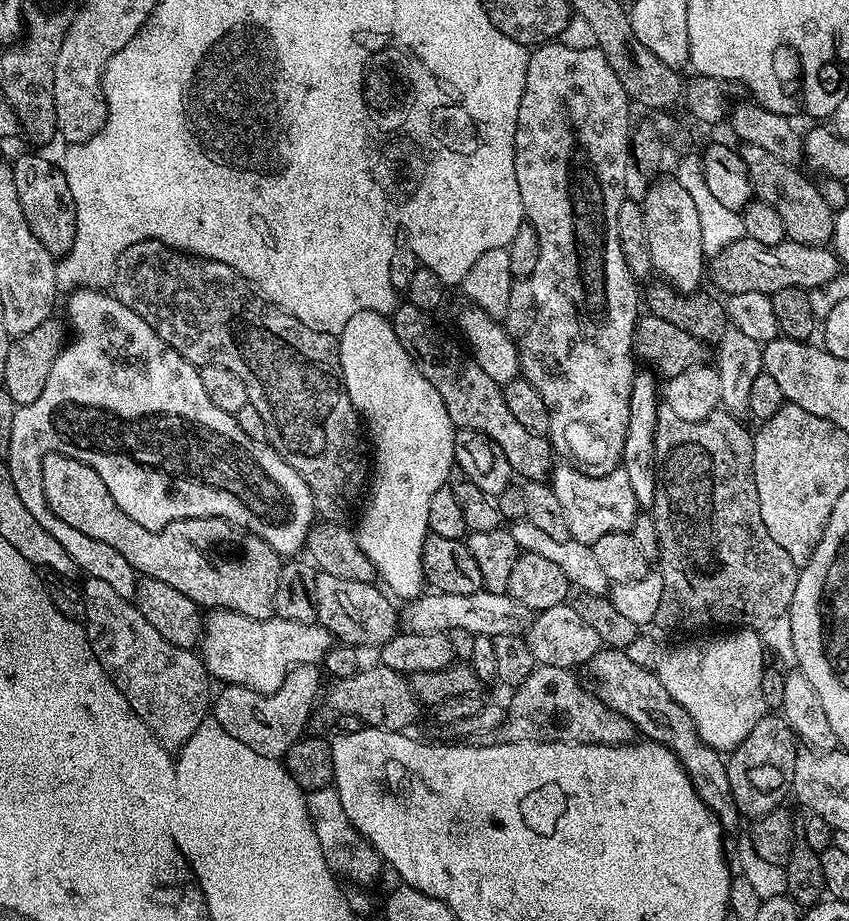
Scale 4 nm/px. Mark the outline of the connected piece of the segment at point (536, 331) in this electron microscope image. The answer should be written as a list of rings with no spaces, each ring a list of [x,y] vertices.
[[[549,42],[539,45],[529,55],[528,69],[526,70],[526,86],[522,94],[522,102],[518,106],[518,126],[516,127],[516,153],[514,154],[514,174],[518,174],[518,194],[522,198],[522,206],[524,207],[524,214],[527,223],[534,226],[534,230],[538,234],[538,242],[540,243],[540,253],[538,254],[538,266],[534,266],[534,270],[526,277],[517,279],[510,290],[510,298],[506,302],[506,313],[508,312],[508,322],[506,321],[506,329],[511,336],[513,342],[517,346],[517,354],[520,356],[520,371],[523,379],[528,380],[534,386],[534,390],[538,390],[538,394],[542,394],[542,402],[546,402],[546,410],[550,414],[550,430],[547,437],[552,442],[553,449],[557,453],[560,452],[565,461],[571,462],[575,467],[579,468],[581,472],[585,472],[587,476],[605,476],[610,474],[610,470],[621,467],[622,457],[624,454],[624,443],[626,442],[626,428],[630,422],[630,390],[634,378],[638,374],[637,357],[634,355],[636,347],[636,321],[642,315],[642,292],[638,287],[638,281],[635,276],[630,274],[630,270],[626,266],[626,258],[622,258],[622,246],[618,242],[618,206],[622,206],[622,202],[626,199],[626,192],[624,192],[624,183],[628,180],[628,164],[630,165],[630,127],[628,128],[628,107],[630,101],[626,90],[623,89],[621,82],[618,80],[618,75],[614,74],[614,70],[610,68],[609,62],[606,62],[606,55],[602,54],[602,50],[595,46],[589,48],[571,48],[568,44],[560,44],[562,42]]]

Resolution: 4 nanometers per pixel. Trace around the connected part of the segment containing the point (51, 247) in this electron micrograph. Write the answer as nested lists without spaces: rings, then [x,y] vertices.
[[[28,152],[14,160],[12,173],[22,214],[34,238],[38,238],[38,242],[42,242],[42,246],[46,246],[46,250],[54,258],[64,257],[74,246],[76,207],[74,194],[70,194],[70,186],[64,177],[63,167],[56,165],[55,168],[46,157]]]

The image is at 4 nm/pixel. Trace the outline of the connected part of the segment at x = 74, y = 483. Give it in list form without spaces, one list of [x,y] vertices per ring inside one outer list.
[[[51,452],[46,454],[46,458],[42,458],[42,490],[44,501],[50,506],[52,513],[66,522],[73,533],[79,534],[85,541],[97,540],[98,543],[113,548],[136,574],[158,578],[158,582],[166,582],[166,586],[174,586],[174,590],[182,590],[186,598],[190,598],[204,610],[229,608],[231,612],[246,614],[259,620],[269,620],[274,615],[274,594],[278,594],[278,574],[282,567],[282,558],[270,545],[251,536],[243,528],[235,528],[233,524],[227,524],[218,518],[190,518],[170,522],[161,532],[146,530],[146,526],[138,526],[138,522],[134,522],[134,518],[130,518],[130,514],[126,514],[126,510],[122,510],[122,506],[114,502],[110,490],[106,490],[106,482],[102,482],[102,478],[98,478],[98,474],[90,470],[90,466],[57,452]]]

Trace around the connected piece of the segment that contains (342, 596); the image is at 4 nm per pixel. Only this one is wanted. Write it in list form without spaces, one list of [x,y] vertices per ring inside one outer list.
[[[320,572],[316,577],[317,621],[326,631],[332,633],[337,641],[345,644],[385,644],[398,631],[398,608],[376,587],[375,583],[354,582],[350,578],[334,578],[334,574]]]

